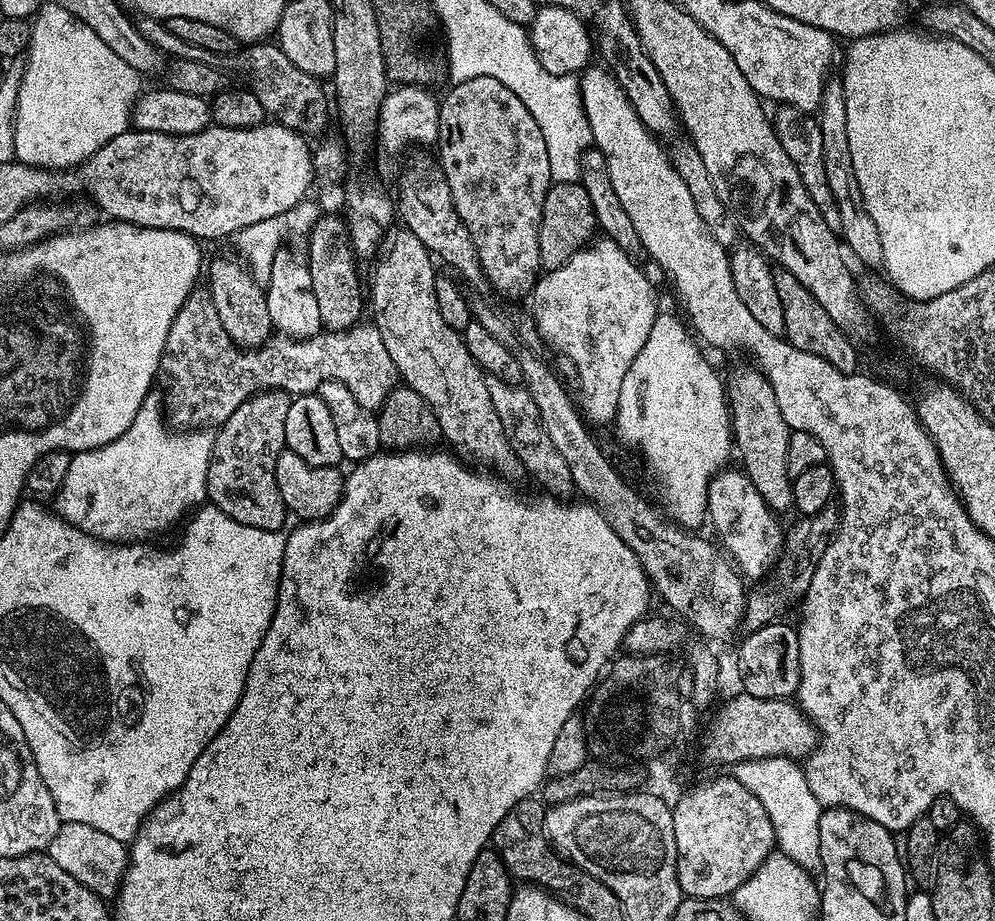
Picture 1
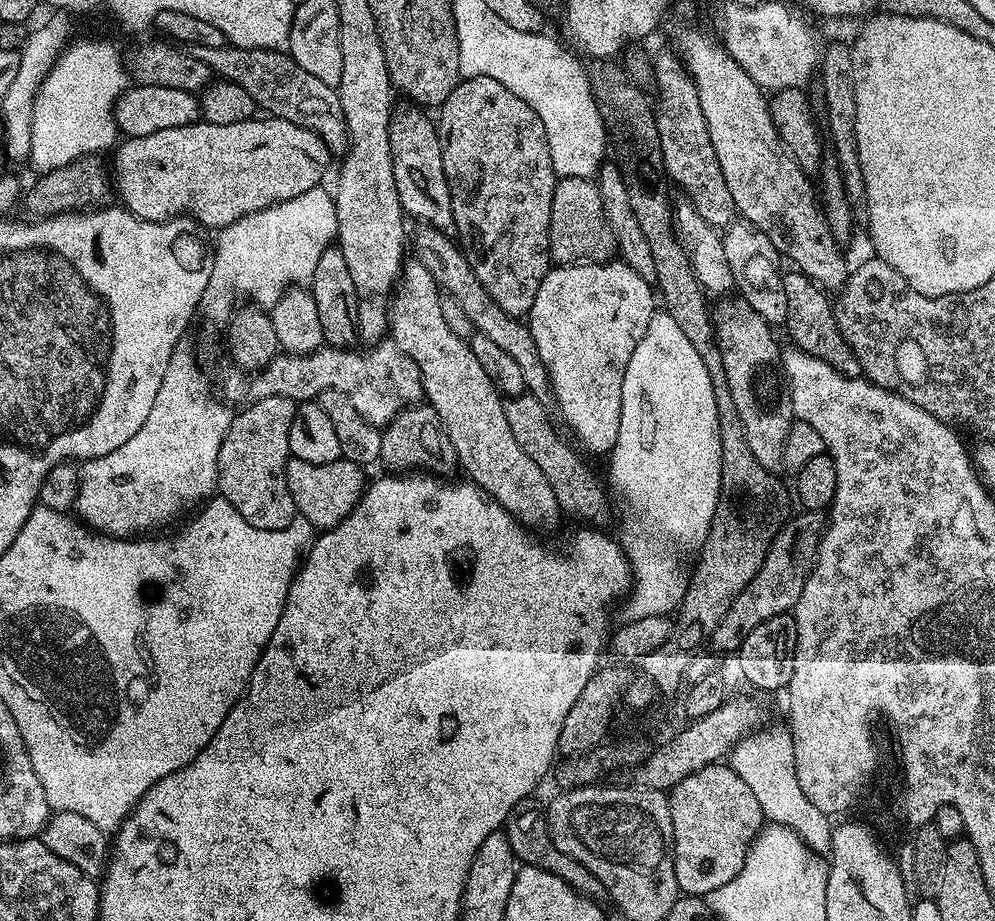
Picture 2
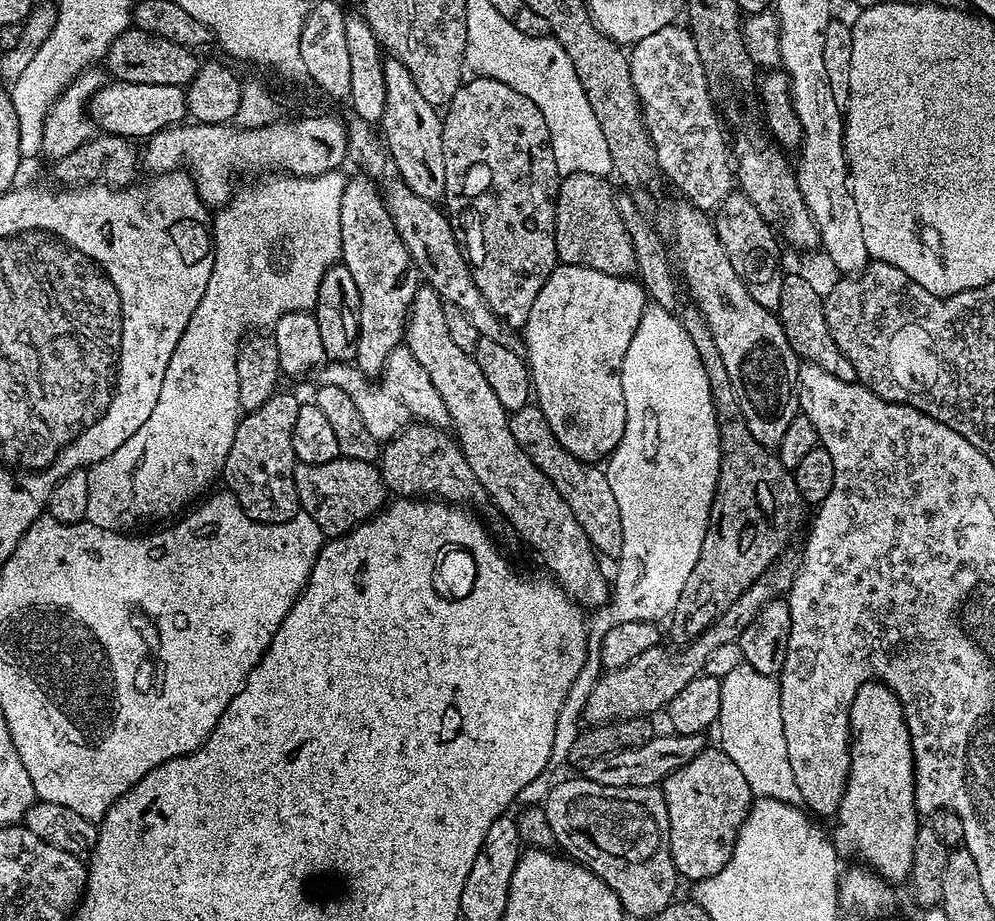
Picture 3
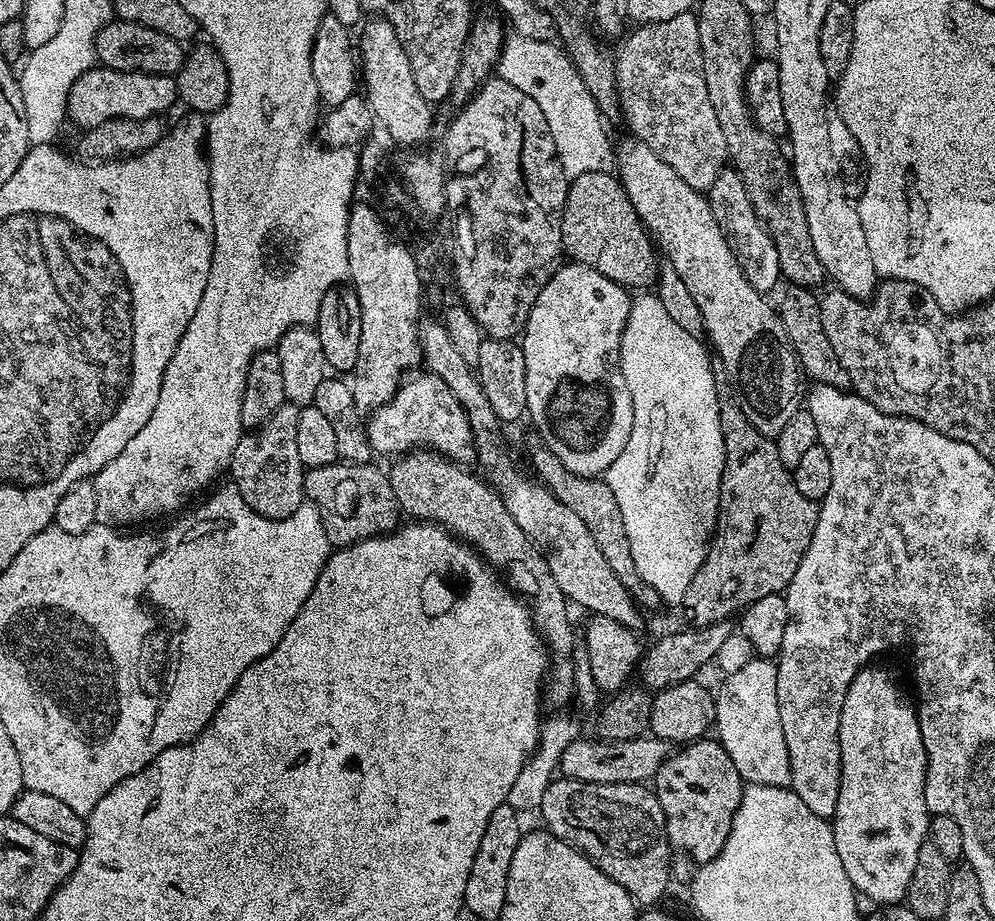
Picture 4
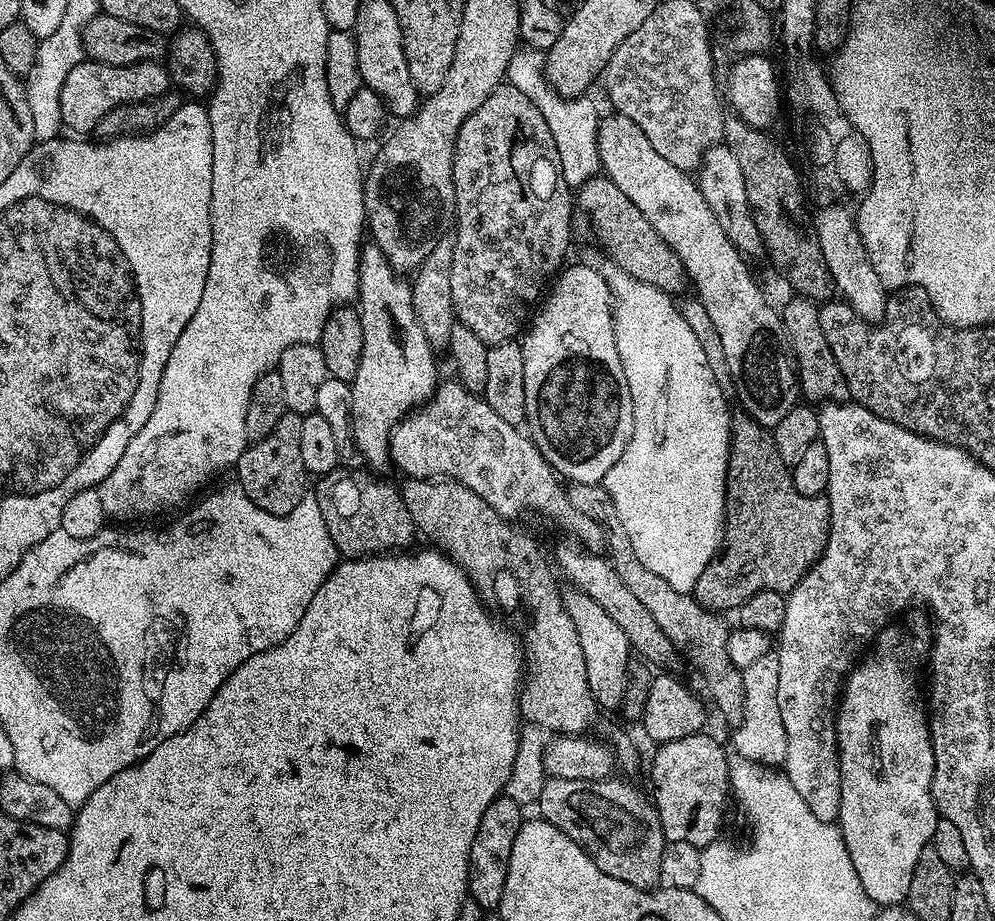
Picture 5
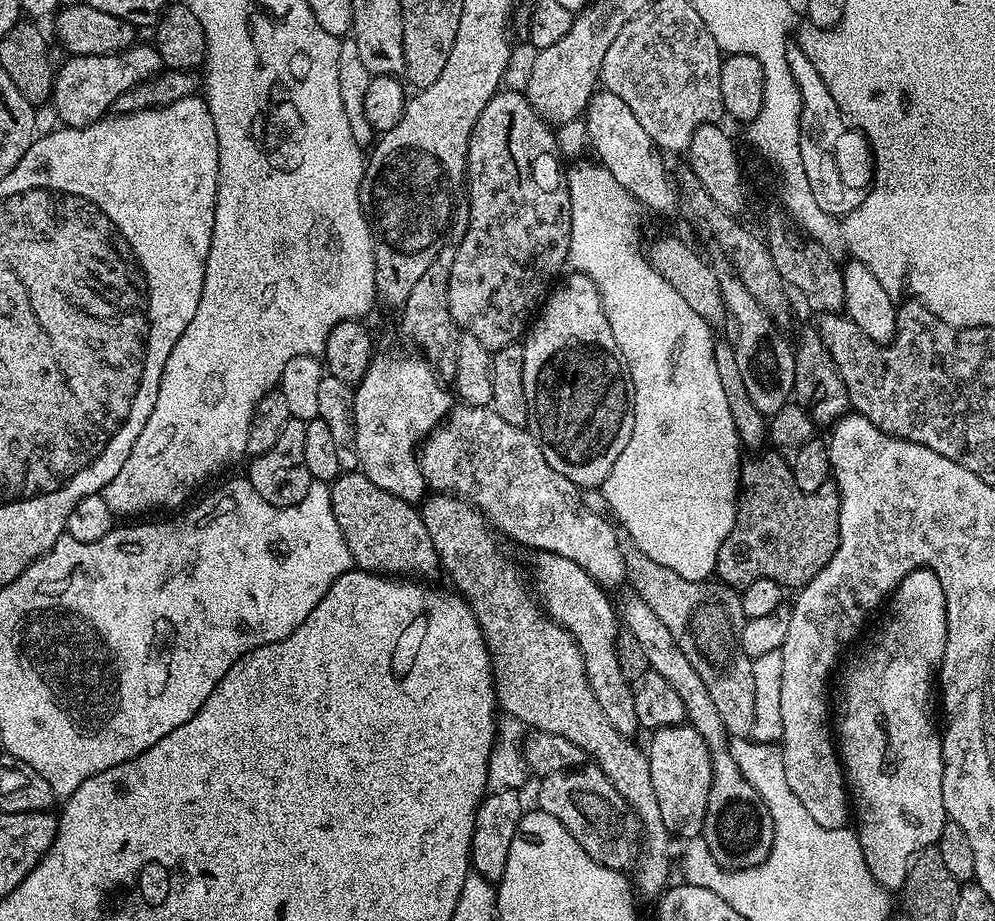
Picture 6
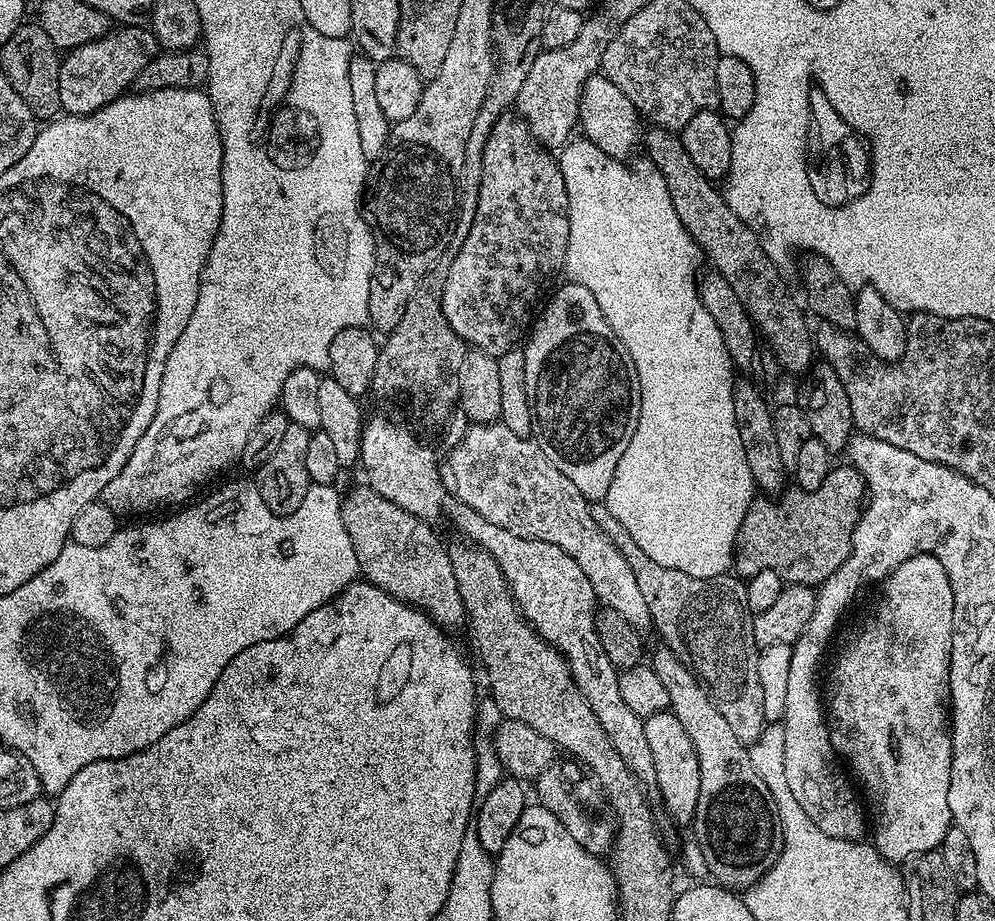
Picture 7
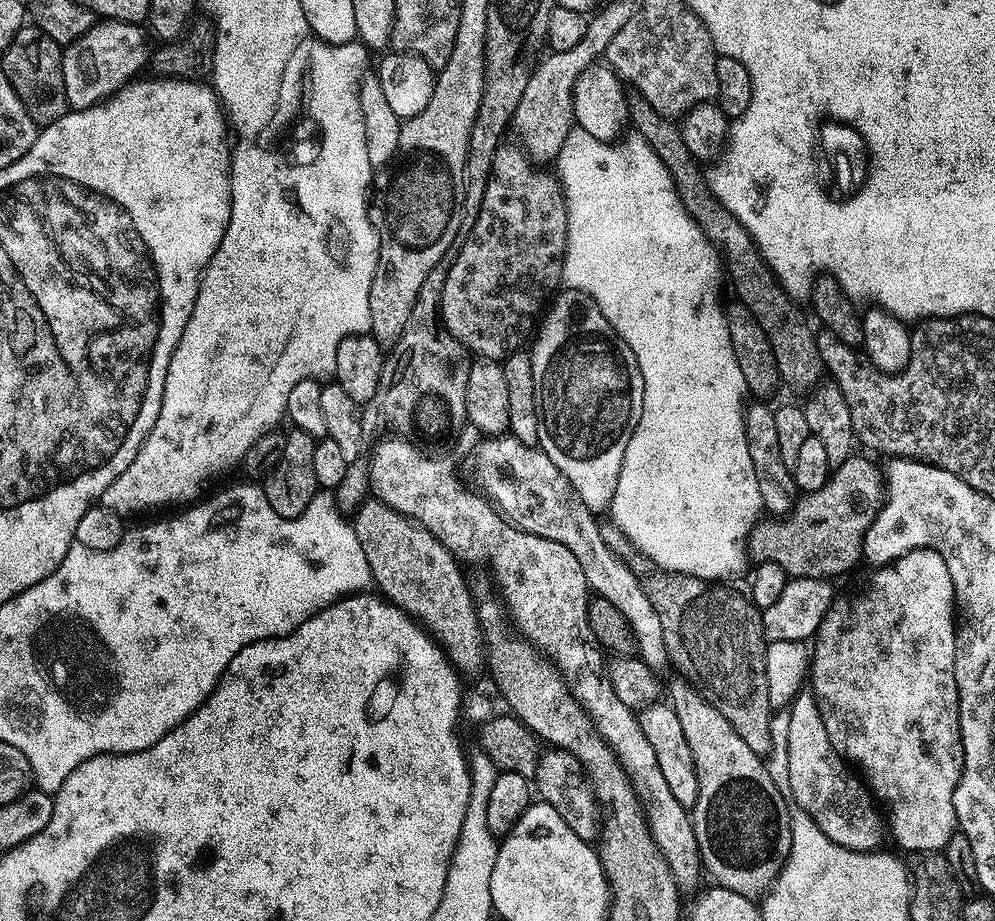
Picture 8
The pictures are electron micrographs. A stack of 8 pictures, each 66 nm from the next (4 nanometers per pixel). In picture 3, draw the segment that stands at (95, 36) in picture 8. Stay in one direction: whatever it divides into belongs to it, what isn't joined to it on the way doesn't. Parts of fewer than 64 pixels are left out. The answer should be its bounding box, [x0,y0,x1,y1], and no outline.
[86,79,188,138]

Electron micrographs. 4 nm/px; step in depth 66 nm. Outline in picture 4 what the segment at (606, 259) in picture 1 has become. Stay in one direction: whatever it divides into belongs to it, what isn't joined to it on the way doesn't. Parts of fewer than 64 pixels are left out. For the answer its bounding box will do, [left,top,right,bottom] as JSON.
[522,262,634,477]

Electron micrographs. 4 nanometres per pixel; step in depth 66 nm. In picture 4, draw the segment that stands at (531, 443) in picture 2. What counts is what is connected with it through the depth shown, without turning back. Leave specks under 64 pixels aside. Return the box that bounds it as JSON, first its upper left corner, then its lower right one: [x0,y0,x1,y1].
[528,442,662,609]

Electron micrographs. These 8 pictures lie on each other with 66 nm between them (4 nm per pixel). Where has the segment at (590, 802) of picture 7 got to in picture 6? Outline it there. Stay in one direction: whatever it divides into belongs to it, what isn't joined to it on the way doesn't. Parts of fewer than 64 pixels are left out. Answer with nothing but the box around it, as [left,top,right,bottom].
[536,766,642,873]

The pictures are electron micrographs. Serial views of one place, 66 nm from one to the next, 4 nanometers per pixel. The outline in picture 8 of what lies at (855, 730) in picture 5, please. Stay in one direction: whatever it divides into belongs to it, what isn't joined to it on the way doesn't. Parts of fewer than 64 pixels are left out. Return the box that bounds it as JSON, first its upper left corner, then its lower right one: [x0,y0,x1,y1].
[810,548,964,854]

